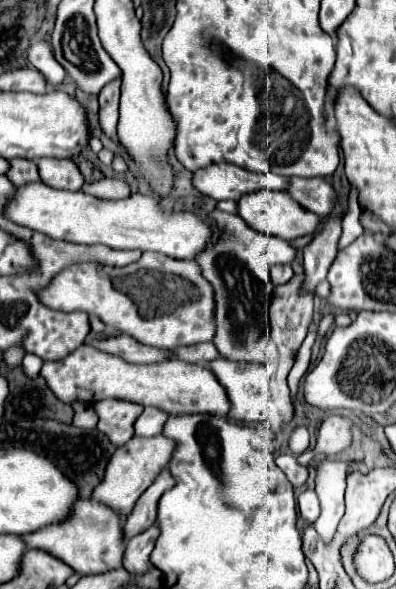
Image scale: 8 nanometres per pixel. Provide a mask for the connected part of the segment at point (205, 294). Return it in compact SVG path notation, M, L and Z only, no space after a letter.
M153 251L143 253L137 263L127 267L103 267L99 263L73 263L65 267L51 279L43 291L39 291L39 301L55 311L85 311L97 315L105 325L115 327L119 333L127 333L137 341L157 347L175 349L179 345L195 345L211 341L215 335L213 323L213 287L201 275L199 265L193 259L167 259L167 255L155 255Z

